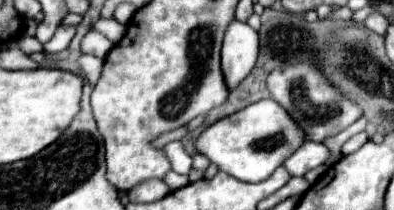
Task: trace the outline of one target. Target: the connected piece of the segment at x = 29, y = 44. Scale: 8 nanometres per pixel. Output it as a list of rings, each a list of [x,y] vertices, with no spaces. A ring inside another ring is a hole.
[[[21,37],[21,39],[19,39],[19,47],[21,47],[27,55],[31,55],[31,53],[35,53],[35,51],[43,51],[43,45],[41,45],[35,37]]]

